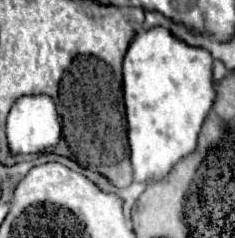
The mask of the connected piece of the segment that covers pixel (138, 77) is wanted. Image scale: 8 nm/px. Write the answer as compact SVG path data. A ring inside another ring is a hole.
M153 26L149 30L139 30L129 44L123 60L123 92L129 122L129 148L135 182L161 180L183 156L191 154L197 146L197 134L207 112L215 100L213 82L213 58L209 50L195 48L173 36L165 26Z

